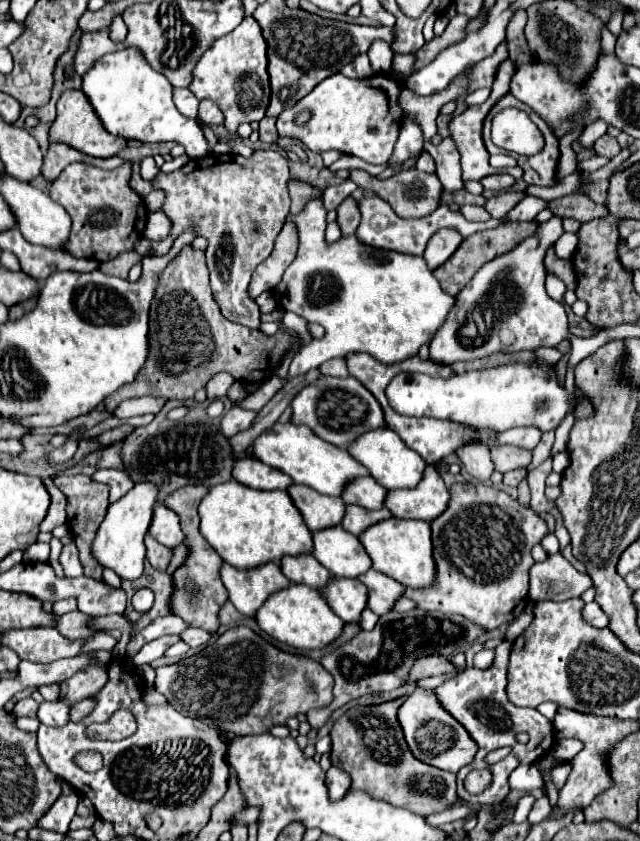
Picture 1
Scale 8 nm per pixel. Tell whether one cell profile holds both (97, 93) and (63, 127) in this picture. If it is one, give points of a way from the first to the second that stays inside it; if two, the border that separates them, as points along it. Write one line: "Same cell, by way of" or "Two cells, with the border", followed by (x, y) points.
Two cells, with the border (81, 89), (88, 96), (88, 100), (90, 100), (90, 104), (92, 104), (96, 114), (100, 117), (104, 128), (110, 134), (125, 138), (127, 141)

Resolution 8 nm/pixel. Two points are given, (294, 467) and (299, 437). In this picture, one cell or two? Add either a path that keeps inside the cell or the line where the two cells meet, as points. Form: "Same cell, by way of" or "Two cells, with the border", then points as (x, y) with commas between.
Same cell, by way of (294, 452)

